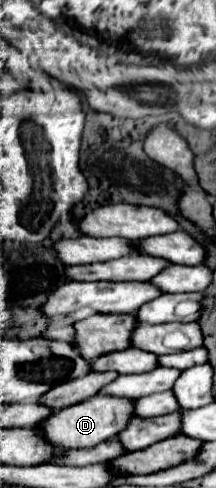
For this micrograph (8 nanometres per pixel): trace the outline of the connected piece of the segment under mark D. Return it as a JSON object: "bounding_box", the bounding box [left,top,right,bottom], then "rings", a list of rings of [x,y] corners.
{"bounding_box":[44,393,134,449],"rings":[[[100,393],[94,399],[88,399],[86,403],[78,403],[74,407],[66,407],[62,411],[52,413],[44,421],[44,435],[50,443],[58,443],[58,447],[88,449],[88,447],[96,447],[106,439],[114,439],[120,431],[126,429],[132,417],[134,417],[134,399]]]}

